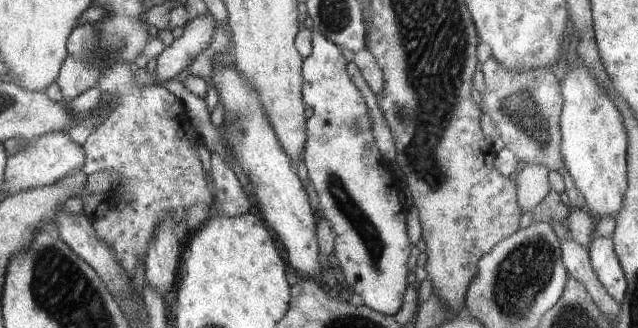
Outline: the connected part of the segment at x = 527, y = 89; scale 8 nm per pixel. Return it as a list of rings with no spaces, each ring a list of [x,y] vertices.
[[[492,56],[482,64],[485,90],[480,93],[485,114],[494,122],[506,149],[512,151],[521,162],[539,165],[549,172],[566,170],[561,154],[561,131],[559,126],[563,97],[558,80],[552,69],[531,69],[514,74],[505,70]]]

